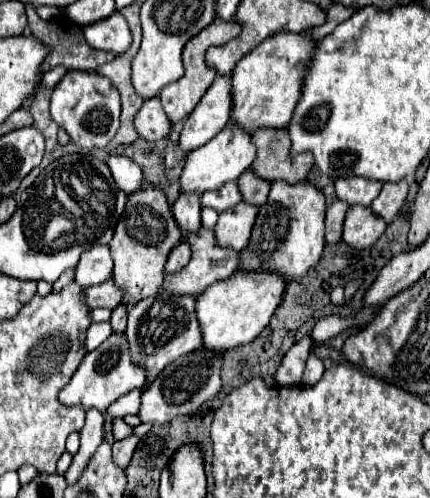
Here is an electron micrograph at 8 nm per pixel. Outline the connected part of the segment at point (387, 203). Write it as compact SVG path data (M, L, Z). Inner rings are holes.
M397 181L397 183L385 183L381 193L373 199L371 209L381 215L387 223L391 223L395 219L395 215L399 213L399 209L403 207L407 199L407 181Z

